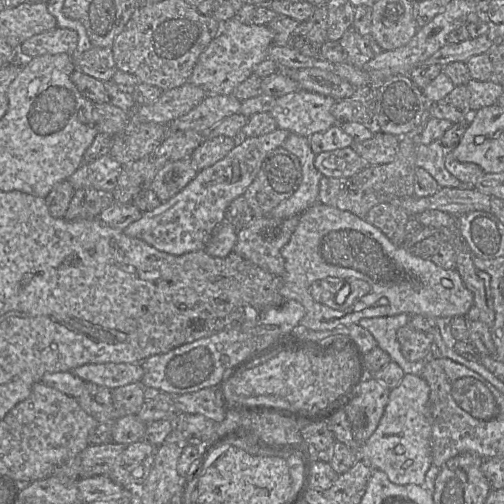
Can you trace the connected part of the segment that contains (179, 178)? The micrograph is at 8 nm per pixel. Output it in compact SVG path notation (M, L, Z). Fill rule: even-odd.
M191 157L167 162L159 168L150 188L161 202L166 202L182 191L197 174Z

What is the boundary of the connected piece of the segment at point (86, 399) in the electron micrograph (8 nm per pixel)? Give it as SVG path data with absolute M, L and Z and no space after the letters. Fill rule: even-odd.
M86 383L81 395L75 399L81 408L98 423L112 423L116 420L110 389L93 383Z

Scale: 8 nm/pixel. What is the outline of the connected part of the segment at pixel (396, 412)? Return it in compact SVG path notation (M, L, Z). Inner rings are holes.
M405 374L398 386L390 390L388 402L377 428L368 440L360 445L358 459L373 470L385 472L394 484L420 485L432 465L429 394L429 386L423 378Z

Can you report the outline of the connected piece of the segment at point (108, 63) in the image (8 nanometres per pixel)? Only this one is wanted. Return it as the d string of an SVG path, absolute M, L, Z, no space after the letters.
M91 47L87 51L72 55L75 69L101 81L111 80L118 70L112 48Z

